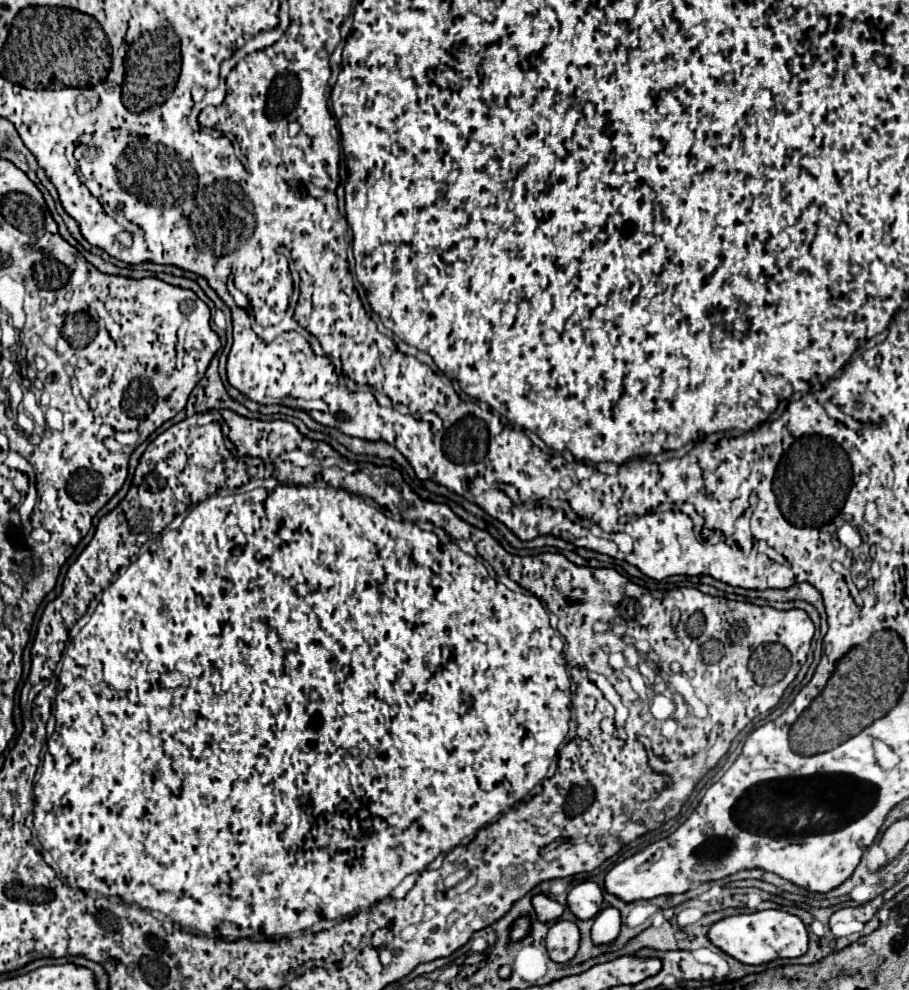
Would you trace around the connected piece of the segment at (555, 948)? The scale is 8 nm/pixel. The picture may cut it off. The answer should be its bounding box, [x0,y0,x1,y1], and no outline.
[547,921,579,963]

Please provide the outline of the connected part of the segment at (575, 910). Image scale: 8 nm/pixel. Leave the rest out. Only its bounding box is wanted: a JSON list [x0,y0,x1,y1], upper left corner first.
[567,881,603,919]

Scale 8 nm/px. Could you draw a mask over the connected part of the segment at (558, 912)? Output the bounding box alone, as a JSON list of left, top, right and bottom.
[533,895,565,923]

